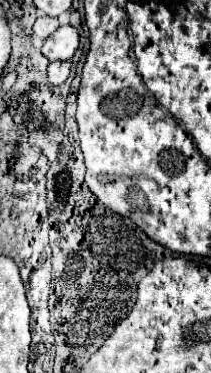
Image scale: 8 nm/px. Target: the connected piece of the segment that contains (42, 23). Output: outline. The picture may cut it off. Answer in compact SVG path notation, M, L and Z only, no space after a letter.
M41 16L37 18L37 22L33 24L33 36L37 40L45 40L49 34L53 34L59 28L59 20L57 18L49 18L49 16Z

